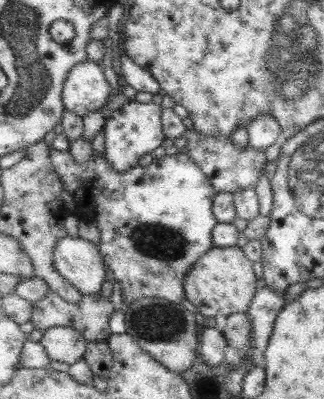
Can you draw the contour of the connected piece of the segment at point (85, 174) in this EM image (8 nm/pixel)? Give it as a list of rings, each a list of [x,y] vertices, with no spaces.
[[[52,149],[52,163],[56,165],[57,172],[60,178],[64,181],[64,189],[71,194],[74,199],[74,211],[80,214],[81,222],[92,223],[95,221],[97,227],[100,229],[100,248],[103,252],[105,260],[109,268],[114,272],[117,280],[122,285],[122,297],[125,303],[133,305],[139,299],[147,298],[165,298],[173,301],[176,304],[183,304],[185,299],[188,299],[186,291],[186,275],[193,270],[197,261],[201,259],[213,246],[215,241],[213,239],[213,232],[219,224],[220,220],[216,216],[214,206],[216,203],[216,196],[219,191],[213,186],[213,181],[201,170],[196,160],[188,154],[181,153],[180,155],[166,155],[161,159],[155,159],[154,162],[147,167],[133,167],[131,171],[118,171],[110,162],[109,159],[99,153],[95,153],[92,159],[82,165],[77,162],[71,151],[59,151],[59,149]]]

